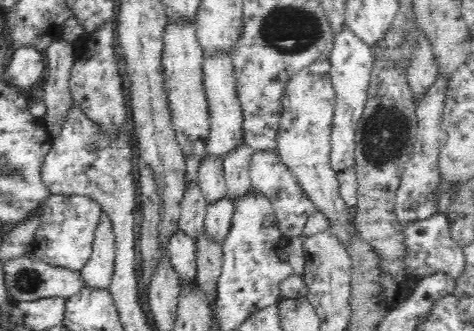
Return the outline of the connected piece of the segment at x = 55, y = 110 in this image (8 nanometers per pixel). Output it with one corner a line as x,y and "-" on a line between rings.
54,40
44,52
48,66
48,80
43,87
46,114
41,118
52,140
60,136
66,116
72,108
70,78
75,64
75,46
66,40

